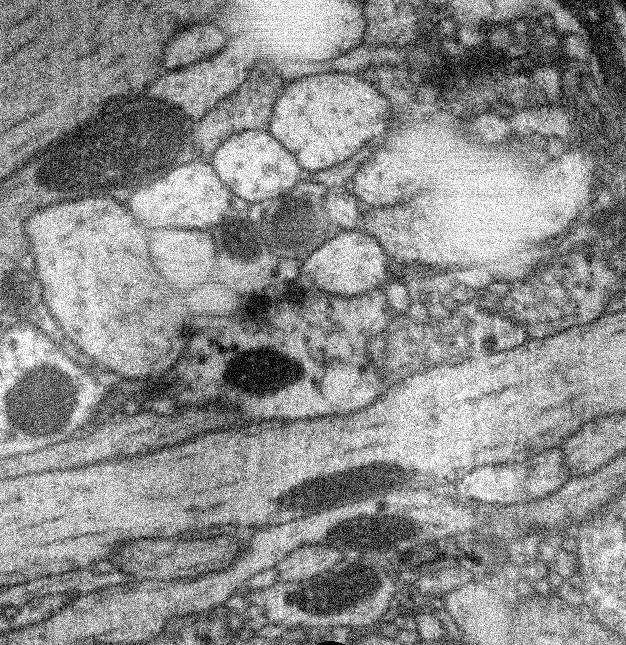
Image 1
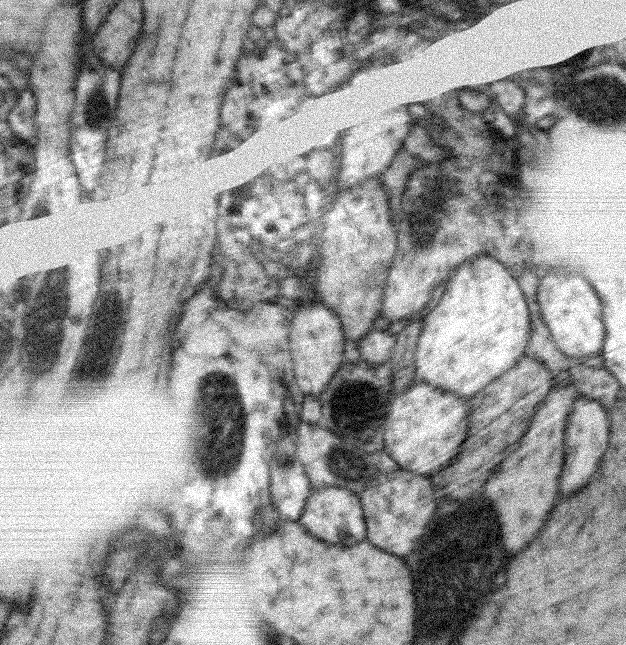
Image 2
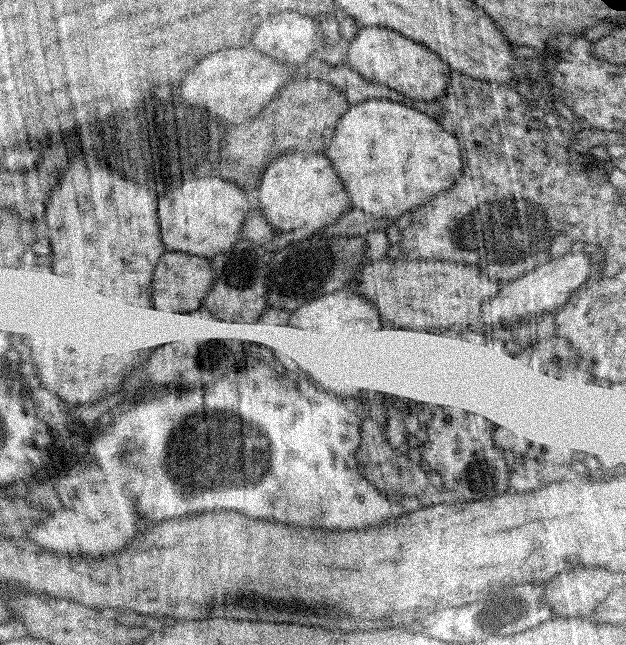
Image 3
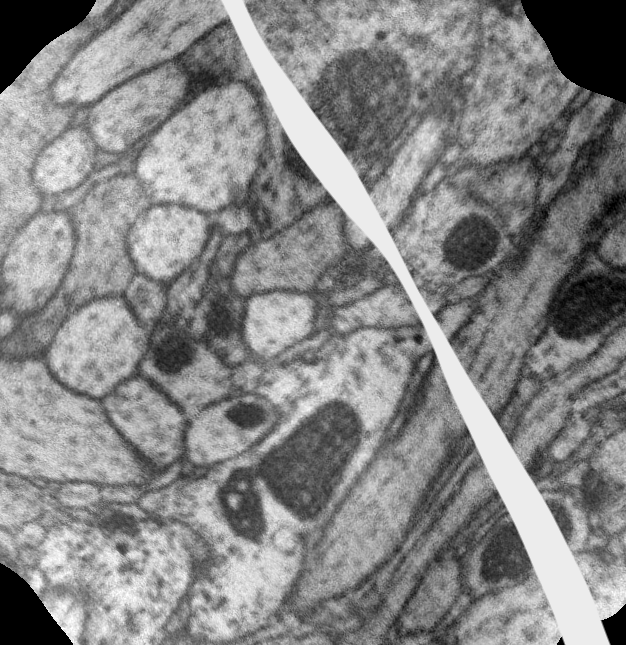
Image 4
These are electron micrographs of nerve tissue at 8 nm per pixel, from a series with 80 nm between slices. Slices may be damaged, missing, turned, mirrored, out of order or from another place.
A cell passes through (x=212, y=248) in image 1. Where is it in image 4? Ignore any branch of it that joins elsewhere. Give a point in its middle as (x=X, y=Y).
(x=146, y=418)

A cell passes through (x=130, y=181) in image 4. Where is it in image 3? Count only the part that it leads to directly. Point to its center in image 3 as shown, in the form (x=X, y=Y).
(x=305, y=113)

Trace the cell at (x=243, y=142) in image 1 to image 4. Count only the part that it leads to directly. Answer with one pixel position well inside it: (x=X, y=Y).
(x=161, y=241)

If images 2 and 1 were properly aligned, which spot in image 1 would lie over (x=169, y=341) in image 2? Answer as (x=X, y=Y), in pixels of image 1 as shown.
(x=346, y=421)

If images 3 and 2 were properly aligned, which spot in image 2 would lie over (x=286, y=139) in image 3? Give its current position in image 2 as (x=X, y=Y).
(x=475, y=435)

